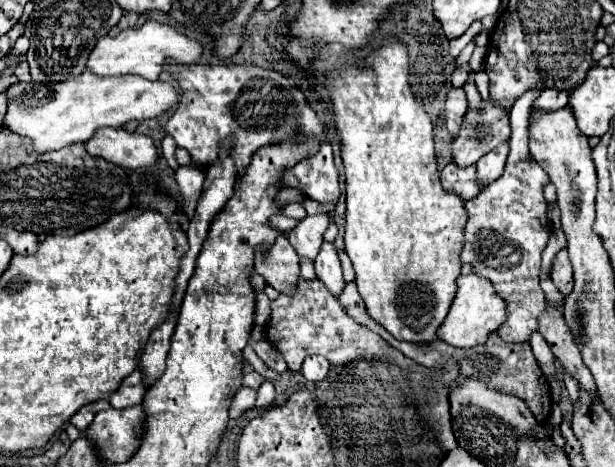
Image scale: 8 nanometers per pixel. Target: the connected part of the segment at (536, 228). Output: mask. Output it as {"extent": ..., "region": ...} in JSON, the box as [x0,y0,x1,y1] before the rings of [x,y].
{"extent":[462,90,550,342],"region":[[[528,90],[510,110],[512,138],[508,164],[496,182],[486,186],[476,198],[468,200],[468,224],[466,224],[466,244],[462,248],[462,262],[472,264],[478,276],[488,278],[494,290],[506,302],[508,320],[498,330],[498,336],[506,342],[528,342],[532,332],[538,330],[538,316],[546,308],[544,292],[538,282],[540,256],[546,248],[550,224],[546,218],[544,186],[550,182],[548,174],[532,160],[528,152],[528,116],[532,102],[542,94],[542,90]]]}

